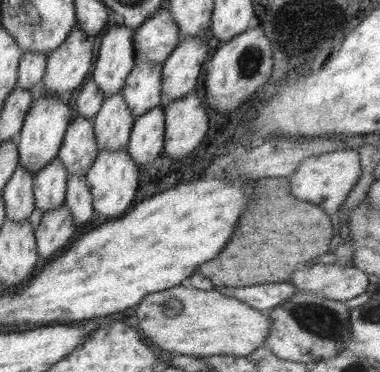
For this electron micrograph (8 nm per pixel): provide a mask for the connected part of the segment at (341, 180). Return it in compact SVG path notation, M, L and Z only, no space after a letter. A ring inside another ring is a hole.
M345 149L303 158L287 178L293 197L311 202L329 215L337 215L347 194L360 179L358 151Z

